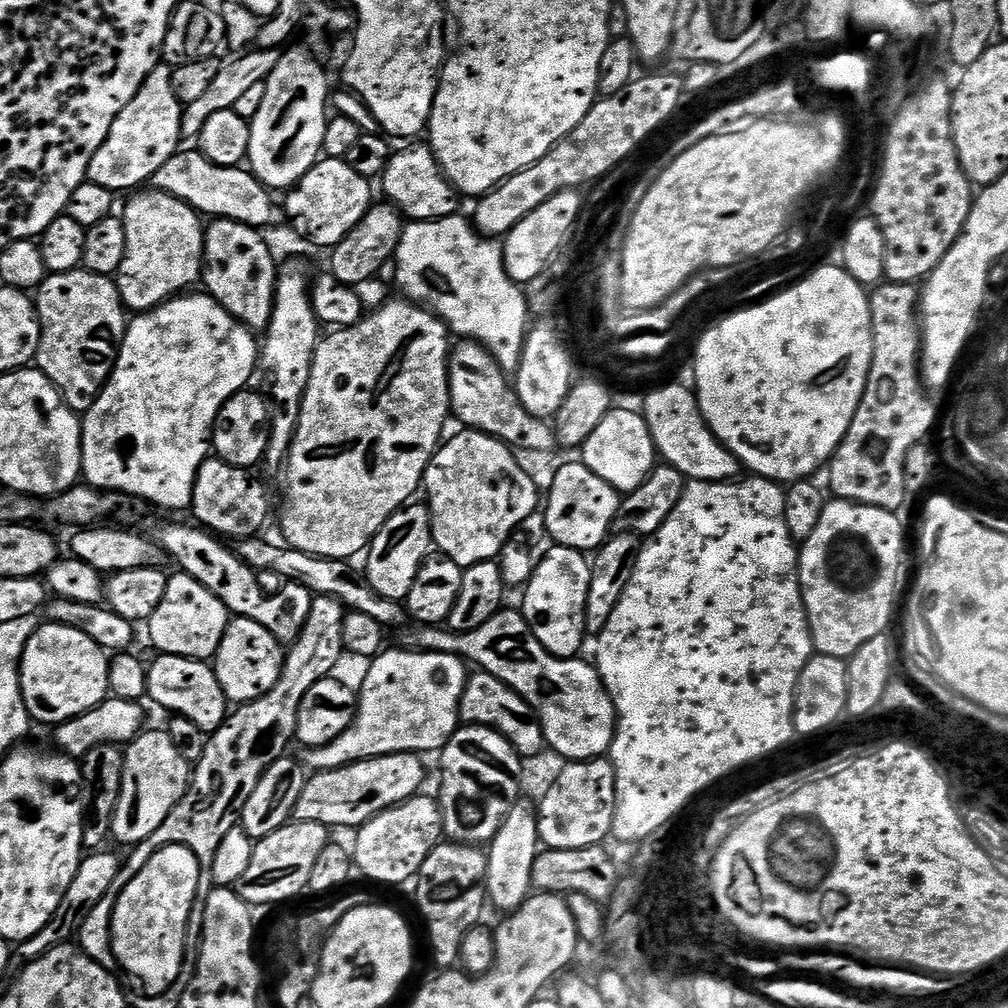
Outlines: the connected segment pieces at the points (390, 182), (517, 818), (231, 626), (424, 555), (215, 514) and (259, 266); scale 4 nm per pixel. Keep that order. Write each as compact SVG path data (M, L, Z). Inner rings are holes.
M431 147L404 148L393 151L382 177L387 203L409 221L441 220L447 216L455 216L461 211L461 193L445 176L436 155Z
M517 802L506 814L498 834L487 845L488 865L485 891L489 901L501 912L516 911L525 903L532 890L532 870L542 848L536 821L537 809L528 802Z
M250 618L229 619L228 629L214 657L216 677L226 698L239 706L254 702L274 690L282 674L285 655L280 641L270 634L270 630L266 630L266 626L258 626L258 622Z
M409 503L394 513L366 549L366 579L375 592L382 594L382 598L407 601L418 570L433 551L432 516L423 503L416 503Z
M209 458L198 470L194 482L191 515L196 515L195 523L220 538L233 536L233 541L239 542L255 537L256 532L268 520L268 492L252 477L253 473L247 468L235 468L219 458Z
M213 219L204 229L204 275L202 284L207 295L217 302L236 319L238 324L245 324L254 334L263 334L268 330L268 323L274 310L276 296L276 278L278 263L270 256L261 233L240 221Z

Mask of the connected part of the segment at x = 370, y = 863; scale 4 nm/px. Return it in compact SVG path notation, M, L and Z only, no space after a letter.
M435 795L411 796L398 806L379 812L355 829L354 864L368 880L376 884L404 884L419 876L428 855L439 846L444 836L440 802Z

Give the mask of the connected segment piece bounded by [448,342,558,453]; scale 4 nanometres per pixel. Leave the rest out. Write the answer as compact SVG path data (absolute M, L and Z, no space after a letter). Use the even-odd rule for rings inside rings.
M475 342L455 345L448 366L448 385L452 395L452 412L461 420L465 429L485 432L501 440L513 450L524 452L548 452L557 447L558 441L553 425L539 420L522 406L516 396L513 381L498 366L498 362L485 348ZM521 448L521 449L520 449Z

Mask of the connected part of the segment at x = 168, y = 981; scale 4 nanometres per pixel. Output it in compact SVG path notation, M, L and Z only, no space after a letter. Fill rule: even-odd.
M171 844L154 854L127 884L112 915L112 949L117 965L140 982L141 993L161 996L181 973L185 934L198 888L198 858L194 850Z

